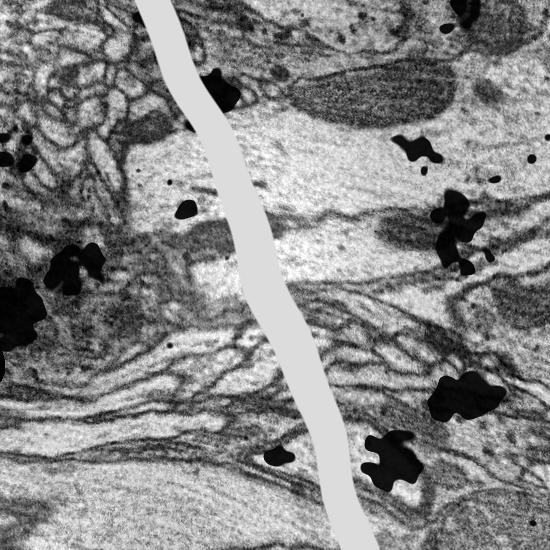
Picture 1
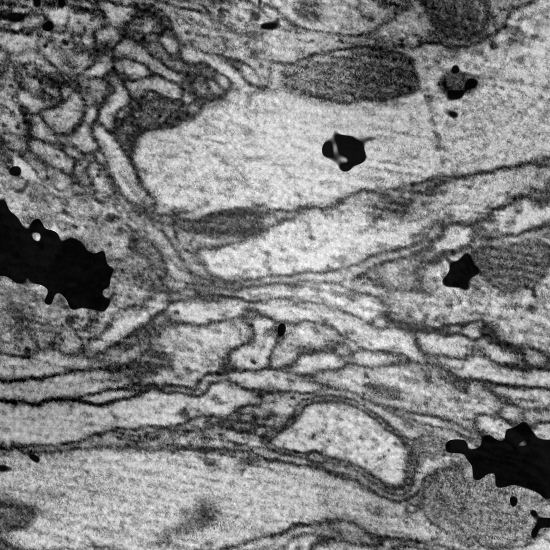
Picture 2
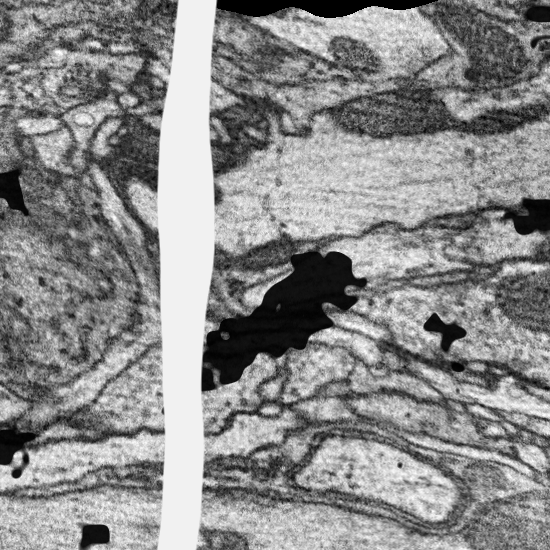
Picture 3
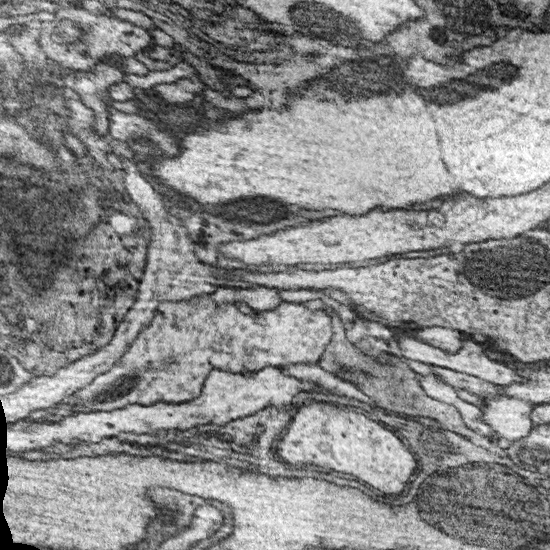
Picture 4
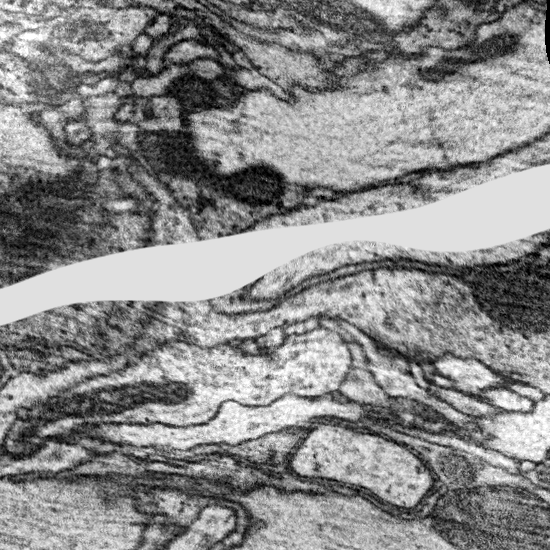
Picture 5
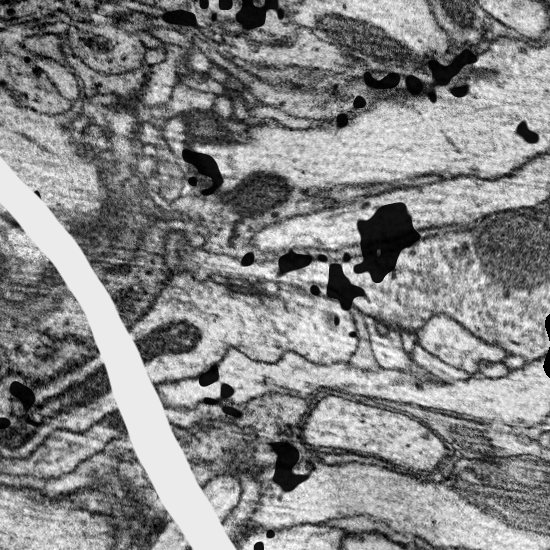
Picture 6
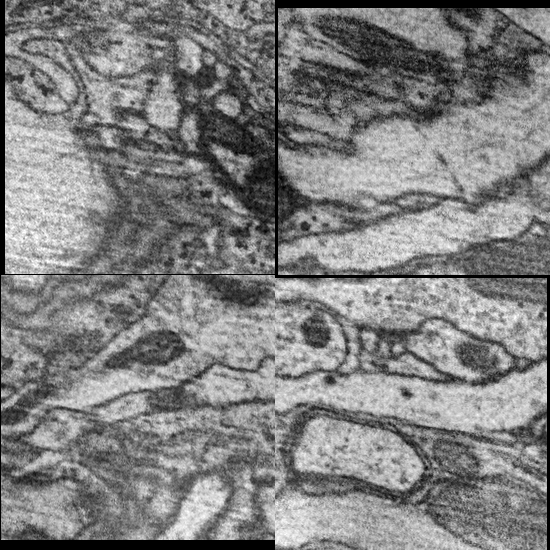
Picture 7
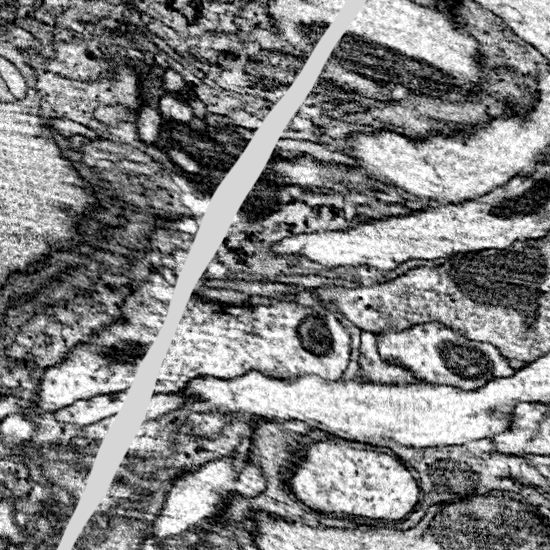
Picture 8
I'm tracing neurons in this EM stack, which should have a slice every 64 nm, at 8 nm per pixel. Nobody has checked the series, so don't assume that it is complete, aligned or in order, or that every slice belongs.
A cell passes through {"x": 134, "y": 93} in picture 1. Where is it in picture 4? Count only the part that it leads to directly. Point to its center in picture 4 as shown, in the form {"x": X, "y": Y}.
{"x": 130, "y": 66}

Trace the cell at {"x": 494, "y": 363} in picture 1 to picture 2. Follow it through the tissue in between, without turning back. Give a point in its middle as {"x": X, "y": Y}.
{"x": 474, "y": 331}

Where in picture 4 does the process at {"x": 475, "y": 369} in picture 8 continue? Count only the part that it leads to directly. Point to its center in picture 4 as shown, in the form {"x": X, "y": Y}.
{"x": 450, "y": 340}

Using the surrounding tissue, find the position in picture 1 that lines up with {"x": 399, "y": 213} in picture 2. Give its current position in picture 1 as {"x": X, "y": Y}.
{"x": 429, "y": 237}

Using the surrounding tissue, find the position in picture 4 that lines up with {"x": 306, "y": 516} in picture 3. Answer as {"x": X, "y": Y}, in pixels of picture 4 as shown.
{"x": 289, "y": 489}

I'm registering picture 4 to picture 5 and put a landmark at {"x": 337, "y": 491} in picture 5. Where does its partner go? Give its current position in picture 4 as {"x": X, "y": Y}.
{"x": 331, "y": 482}

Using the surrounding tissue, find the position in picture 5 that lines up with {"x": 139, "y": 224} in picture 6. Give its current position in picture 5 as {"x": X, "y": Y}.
{"x": 130, "y": 206}

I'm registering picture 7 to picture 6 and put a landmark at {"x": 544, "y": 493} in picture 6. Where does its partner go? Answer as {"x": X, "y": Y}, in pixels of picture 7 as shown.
{"x": 513, "y": 515}

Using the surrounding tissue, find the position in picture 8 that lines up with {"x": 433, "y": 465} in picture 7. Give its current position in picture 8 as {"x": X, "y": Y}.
{"x": 428, "y": 484}

